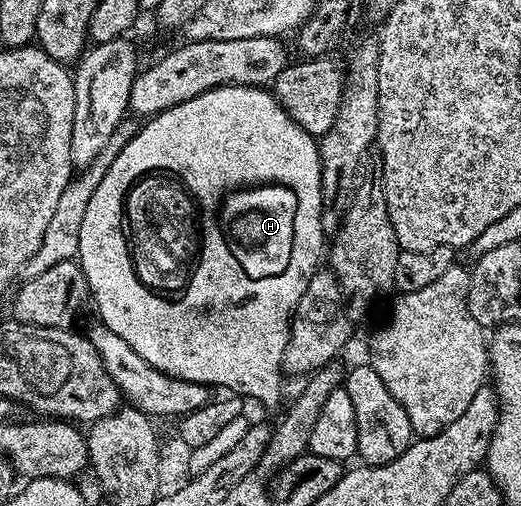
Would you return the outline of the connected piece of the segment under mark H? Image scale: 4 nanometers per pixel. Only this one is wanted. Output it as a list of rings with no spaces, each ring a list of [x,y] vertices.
[[[216,87],[202,95],[191,97],[191,101],[183,101],[183,105],[175,105],[166,111],[160,111],[157,115],[152,116],[148,120],[146,127],[142,126],[137,134],[133,135],[127,141],[127,145],[123,145],[123,149],[115,157],[115,161],[111,161],[111,165],[107,169],[107,173],[103,177],[103,181],[99,181],[99,185],[95,189],[95,193],[91,193],[91,201],[87,201],[87,213],[83,217],[83,229],[79,229],[79,249],[77,250],[77,259],[81,264],[83,273],[89,282],[89,294],[91,296],[92,306],[97,306],[100,322],[104,323],[107,329],[111,329],[111,333],[119,333],[119,337],[123,337],[123,341],[127,341],[127,345],[131,345],[131,349],[135,349],[135,353],[139,353],[139,357],[143,357],[143,361],[147,361],[151,365],[155,365],[155,369],[159,369],[168,375],[179,377],[183,381],[195,381],[196,383],[204,383],[210,388],[226,387],[226,392],[244,397],[246,400],[258,399],[265,407],[282,406],[281,403],[281,379],[283,380],[283,372],[281,362],[285,356],[285,350],[289,344],[289,324],[293,318],[293,311],[297,307],[299,297],[303,297],[303,293],[307,289],[307,285],[311,281],[311,277],[319,270],[320,261],[323,259],[323,251],[321,255],[321,246],[326,246],[327,236],[321,228],[321,158],[319,157],[319,149],[317,148],[318,140],[312,135],[308,135],[291,116],[284,111],[279,105],[279,101],[273,96],[272,90],[260,87]]]

